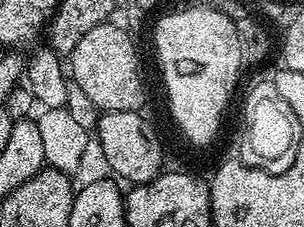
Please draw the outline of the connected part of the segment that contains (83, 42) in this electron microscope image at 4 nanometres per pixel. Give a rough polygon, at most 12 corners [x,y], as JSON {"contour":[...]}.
{"contour":[[111,22],[74,46],[71,79],[101,112],[140,112],[135,39]]}

